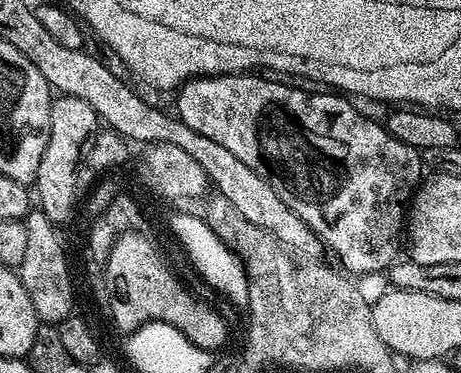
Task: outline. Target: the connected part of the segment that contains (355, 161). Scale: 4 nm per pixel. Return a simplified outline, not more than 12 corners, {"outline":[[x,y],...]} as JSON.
{"outline":[[222,73],[177,117],[347,274],[399,256],[421,152],[337,92]]}

